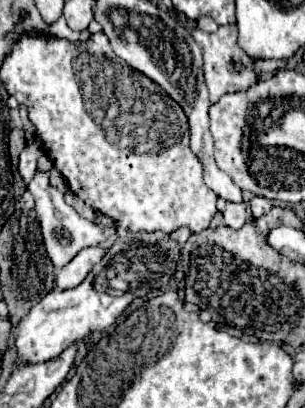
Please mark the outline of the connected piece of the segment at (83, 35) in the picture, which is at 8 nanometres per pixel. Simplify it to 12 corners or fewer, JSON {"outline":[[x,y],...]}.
{"outline":[[64,17],[50,25],[50,35],[68,41],[86,41],[90,31],[76,33]]}

